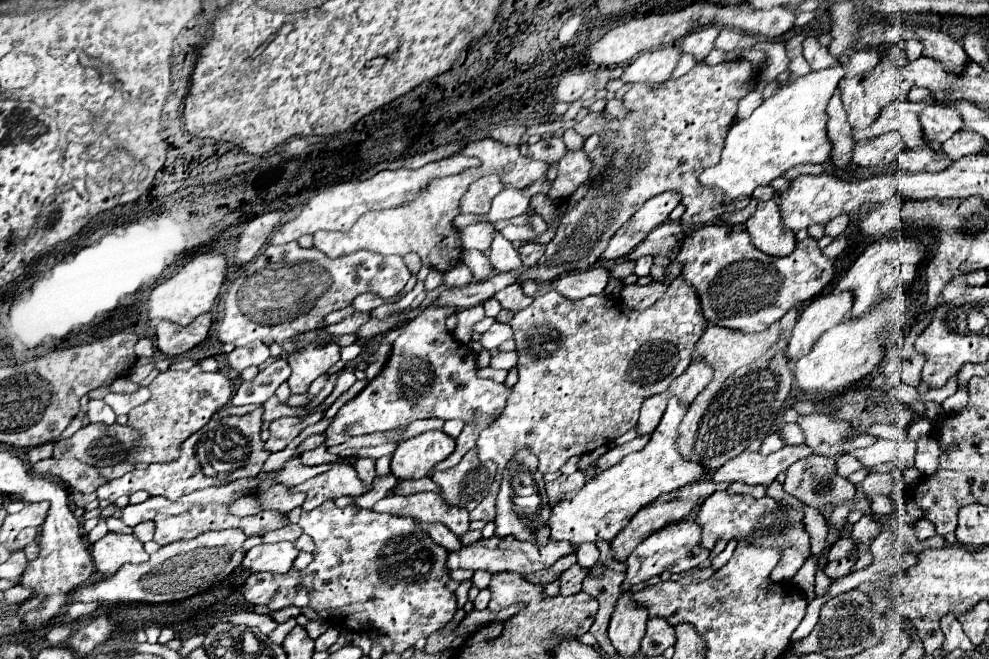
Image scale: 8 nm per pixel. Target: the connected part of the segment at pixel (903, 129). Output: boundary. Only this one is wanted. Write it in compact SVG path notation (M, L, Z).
M932 98L920 104L912 104L912 102L890 102L888 106L882 108L880 116L876 118L876 122L864 130L852 130L852 138L854 140L866 140L872 136L880 136L888 130L896 130L900 132L900 136L906 142L906 148L916 148L916 146L932 146L934 150L940 150L940 144L928 144L924 142L922 130L920 130L920 122L918 122L918 114L920 110L932 104Z

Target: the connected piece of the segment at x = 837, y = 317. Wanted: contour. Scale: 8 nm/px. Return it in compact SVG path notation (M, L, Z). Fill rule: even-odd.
M832 292L826 296L814 298L812 304L808 304L802 310L802 314L798 316L794 332L784 350L784 356L788 360L796 360L796 358L808 354L808 350L812 350L814 342L826 330L830 330L838 322L842 322L850 308L852 308L852 294Z

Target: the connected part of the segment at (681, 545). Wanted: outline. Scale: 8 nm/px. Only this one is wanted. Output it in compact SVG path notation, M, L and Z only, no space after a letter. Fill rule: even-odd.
M680 520L676 524L668 524L666 528L650 534L638 548L636 552L632 552L626 561L628 566L626 578L621 585L623 591L628 591L636 584L642 584L646 580L650 580L656 574L662 574L664 570L670 572L686 572L698 564L702 564L708 558L708 550L698 546L700 542L700 526L696 526L696 522L692 520Z

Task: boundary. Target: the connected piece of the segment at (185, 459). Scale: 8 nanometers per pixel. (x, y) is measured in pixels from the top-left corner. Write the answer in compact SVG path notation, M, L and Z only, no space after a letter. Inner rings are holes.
M262 408L246 416L228 416L228 418L212 418L204 430L198 430L180 446L178 460L168 463L152 463L146 469L134 469L122 478L106 482L96 490L98 500L114 502L118 496L130 496L138 490L145 490L149 495L158 495L168 500L180 500L182 496L210 488L210 486L226 486L240 478L256 478L262 470L262 464L270 456L264 450L264 442L260 440L260 426L262 426Z

